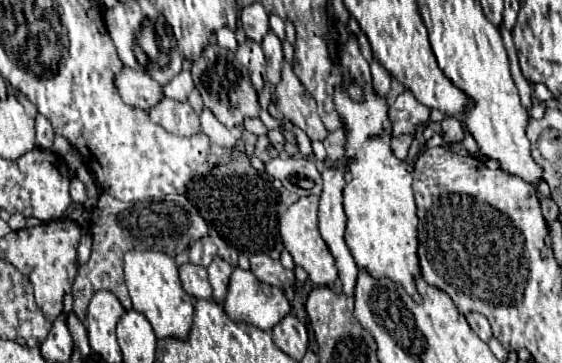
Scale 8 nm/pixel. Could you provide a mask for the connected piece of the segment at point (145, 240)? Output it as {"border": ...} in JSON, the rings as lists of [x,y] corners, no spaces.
{"border":[[[108,193],[98,197],[98,205],[92,211],[90,221],[90,235],[92,235],[92,255],[90,261],[78,267],[78,275],[72,285],[74,295],[74,313],[84,321],[86,309],[92,295],[100,289],[112,291],[126,311],[132,309],[132,301],[128,297],[128,289],[122,277],[122,263],[124,253],[138,249],[138,251],[160,251],[170,257],[176,257],[184,251],[192,241],[202,239],[208,235],[208,223],[200,217],[196,207],[184,197],[176,195],[172,199],[146,199],[136,203],[122,203]]]}

